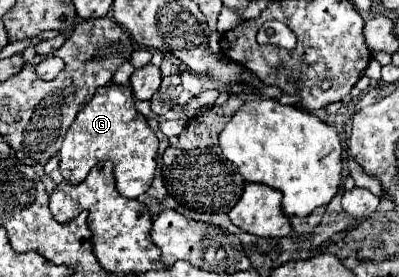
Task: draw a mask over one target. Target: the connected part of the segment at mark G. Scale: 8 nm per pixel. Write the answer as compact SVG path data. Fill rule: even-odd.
M111 84L99 88L67 130L59 150L59 160L59 170L69 184L83 182L97 162L111 160L115 184L121 196L139 198L149 190L157 168L157 136L149 128L147 118L135 110L135 96L129 86Z

